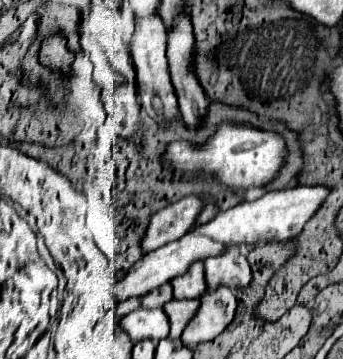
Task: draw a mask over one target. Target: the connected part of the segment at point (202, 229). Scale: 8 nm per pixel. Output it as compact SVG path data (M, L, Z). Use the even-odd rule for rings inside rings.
M295 186L287 190L269 192L255 202L243 202L227 212L219 212L211 222L189 230L183 238L169 242L167 246L161 246L151 254L145 254L139 262L135 262L135 266L129 268L125 278L121 278L113 286L113 296L117 302L129 300L133 296L141 298L153 288L183 274L191 262L205 260L209 256L219 256L227 246L233 244L255 246L259 242L287 242L303 230L305 222L315 214L325 196L327 196L325 186Z

